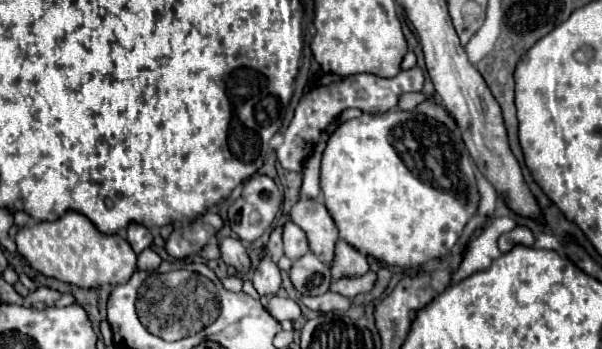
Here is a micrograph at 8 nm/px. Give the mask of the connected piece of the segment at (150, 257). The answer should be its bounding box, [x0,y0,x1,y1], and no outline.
[137,249,161,271]

